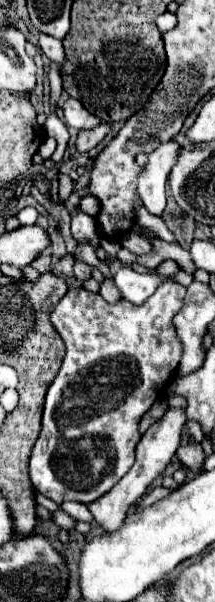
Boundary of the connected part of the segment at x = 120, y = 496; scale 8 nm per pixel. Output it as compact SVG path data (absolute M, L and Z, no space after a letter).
M169 408L165 412L165 416L161 420L157 420L141 438L139 446L137 446L137 460L133 464L133 468L105 494L101 496L101 500L89 502L87 508L91 510L95 522L99 524L99 528L103 532L117 532L127 516L127 508L131 504L137 504L141 500L141 496L149 490L151 482L169 466L171 458L175 456L179 444L181 444L181 428L185 424L185 410L181 408Z

